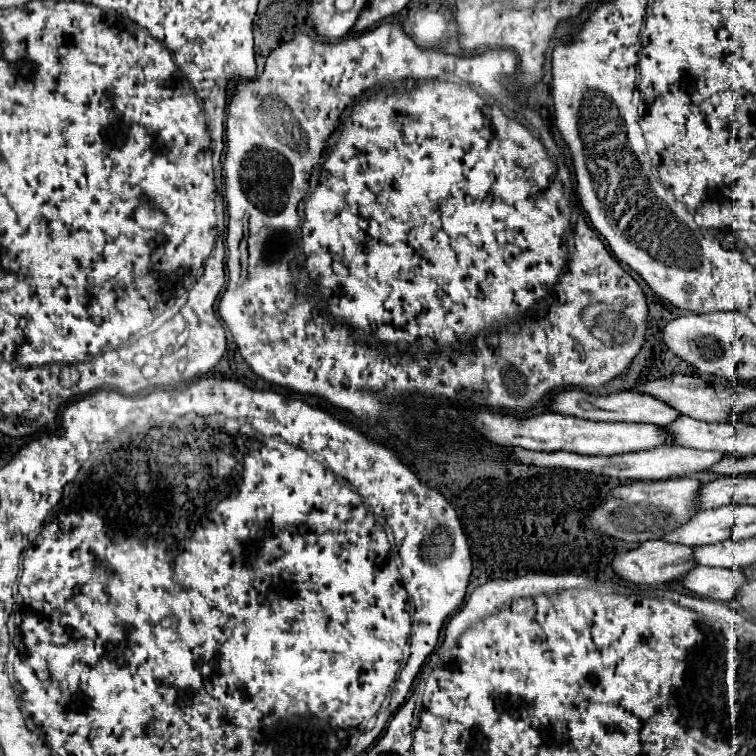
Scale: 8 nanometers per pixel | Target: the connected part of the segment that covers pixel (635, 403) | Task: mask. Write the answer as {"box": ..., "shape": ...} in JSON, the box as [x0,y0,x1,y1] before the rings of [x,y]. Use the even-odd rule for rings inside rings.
{"box":[553,391,679,425],"shape":[[[565,391],[559,393],[553,401],[553,411],[563,413],[563,415],[575,415],[581,419],[591,419],[591,421],[627,421],[627,423],[655,423],[655,425],[667,425],[673,423],[679,417],[679,411],[667,407],[667,403],[663,403],[661,399],[649,397],[647,393],[631,393],[631,391],[623,391],[623,393],[613,393],[613,395],[605,395],[605,397],[597,397],[597,395],[589,395],[583,391]]]}

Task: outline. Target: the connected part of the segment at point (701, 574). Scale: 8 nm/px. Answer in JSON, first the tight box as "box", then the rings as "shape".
{"box":[681,567,749,601],"shape":[[[695,567],[681,579],[681,585],[689,591],[719,601],[733,601],[743,583],[749,583],[749,579],[743,579],[743,571],[727,567]]]}

